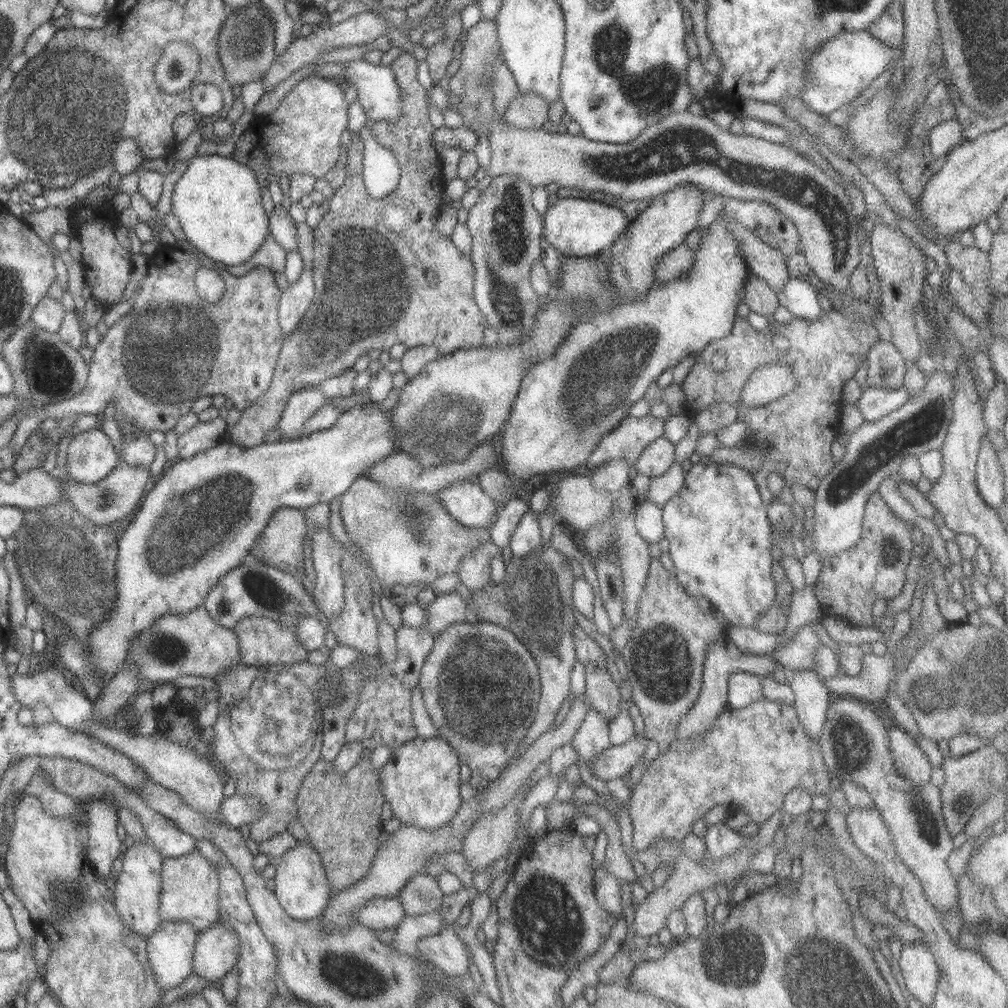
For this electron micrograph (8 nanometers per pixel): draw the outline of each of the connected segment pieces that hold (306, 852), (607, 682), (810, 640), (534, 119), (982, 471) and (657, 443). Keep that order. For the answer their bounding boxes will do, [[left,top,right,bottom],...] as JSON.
[[272,840,333,921],[581,663,620,724],[771,625,820,674],[501,94,548,129],[974,433,1004,509],[631,436,674,479]]

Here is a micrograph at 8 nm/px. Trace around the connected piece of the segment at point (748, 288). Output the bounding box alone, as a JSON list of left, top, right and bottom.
[742,275,779,318]

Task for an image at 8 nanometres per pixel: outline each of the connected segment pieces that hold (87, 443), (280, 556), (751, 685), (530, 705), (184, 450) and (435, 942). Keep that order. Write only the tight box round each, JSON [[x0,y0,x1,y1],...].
[[66,428,119,484],[250,508,308,582],[726,672,763,709],[418,620,540,791],[176,417,227,460],[415,928,468,978]]

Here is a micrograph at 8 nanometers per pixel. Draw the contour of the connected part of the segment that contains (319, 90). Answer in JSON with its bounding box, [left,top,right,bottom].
[231,77,348,190]

